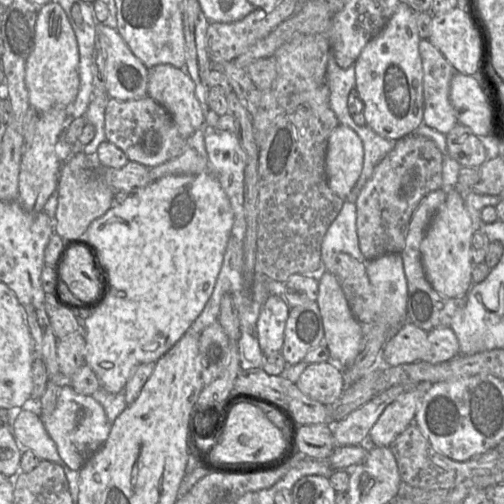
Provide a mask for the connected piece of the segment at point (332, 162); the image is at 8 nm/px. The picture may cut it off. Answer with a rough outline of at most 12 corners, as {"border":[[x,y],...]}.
{"border":[[345,124],[326,150],[330,189],[346,199],[363,168],[359,135]]}

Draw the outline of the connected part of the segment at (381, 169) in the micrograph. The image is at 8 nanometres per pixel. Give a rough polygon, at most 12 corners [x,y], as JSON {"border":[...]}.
{"border":[[431,139],[397,140],[355,202],[366,261],[401,253],[420,201],[443,187]]}

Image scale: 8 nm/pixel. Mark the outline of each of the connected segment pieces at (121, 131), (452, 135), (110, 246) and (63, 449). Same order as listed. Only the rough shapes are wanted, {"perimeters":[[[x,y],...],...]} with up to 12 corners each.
{"perimeters":[[[148,95],[110,98],[106,140],[149,168],[187,139]],[[457,123],[447,134],[449,155],[479,168],[486,149],[472,130]],[[209,170],[87,228],[85,363],[110,393],[211,297],[234,223]],[[62,384],[40,418],[61,459],[76,471],[111,429],[91,395]]]}

